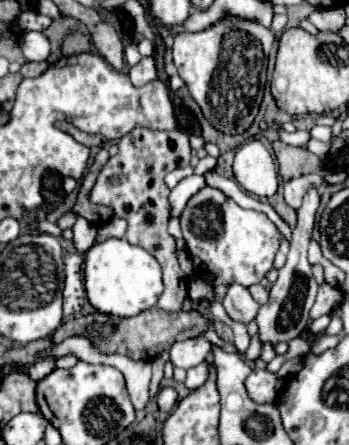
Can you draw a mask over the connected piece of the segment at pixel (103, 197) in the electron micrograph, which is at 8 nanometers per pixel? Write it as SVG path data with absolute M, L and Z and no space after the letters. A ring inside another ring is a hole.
M136 127L124 135L118 143L118 153L108 159L100 177L92 189L90 199L98 205L110 205L116 217L128 219L126 241L146 249L162 267L164 273L164 293L160 295L156 309L166 313L176 313L182 309L188 295L186 279L180 271L176 259L176 241L168 235L168 193L170 189L164 183L166 173L186 167L190 163L190 145L184 131L154 131Z

